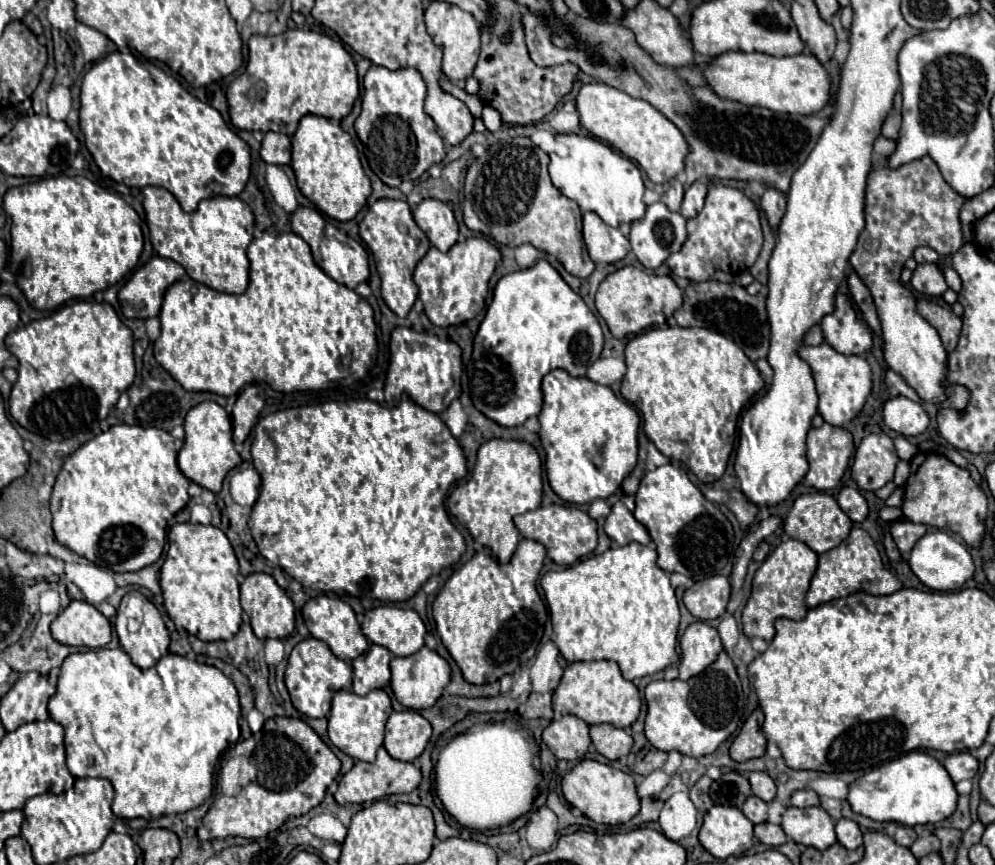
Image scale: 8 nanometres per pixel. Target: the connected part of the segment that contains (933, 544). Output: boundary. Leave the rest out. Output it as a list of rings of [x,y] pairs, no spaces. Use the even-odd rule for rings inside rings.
[[[932,531],[926,533],[912,549],[910,559],[908,559],[914,575],[930,589],[936,591],[956,591],[960,589],[974,573],[974,561],[968,553],[968,549],[958,543],[954,537],[950,537],[944,531]]]

